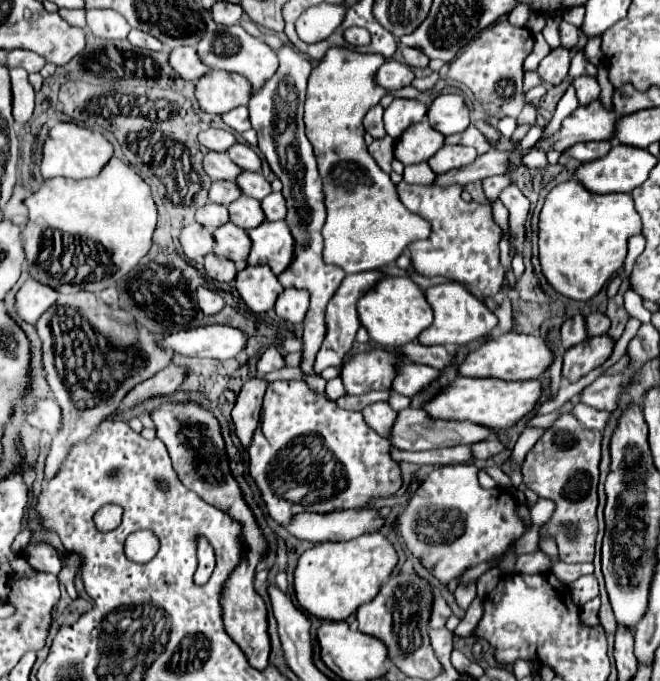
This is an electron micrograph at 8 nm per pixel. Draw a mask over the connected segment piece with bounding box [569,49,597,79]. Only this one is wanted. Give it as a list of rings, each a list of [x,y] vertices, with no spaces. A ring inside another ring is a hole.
[[[579,49],[573,55],[573,59],[571,59],[571,71],[569,71],[571,79],[577,79],[579,75],[597,75],[597,67],[585,59],[585,51],[583,49]]]

